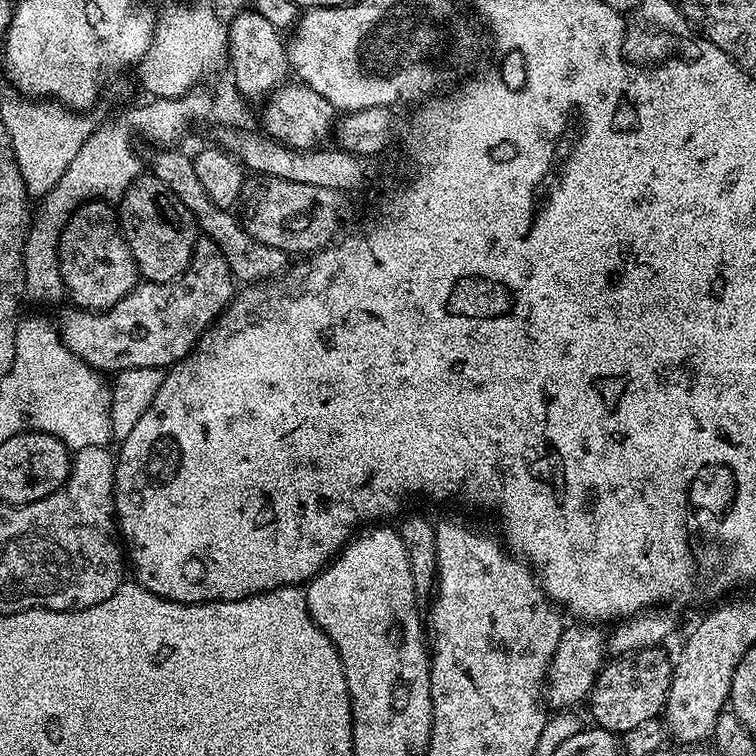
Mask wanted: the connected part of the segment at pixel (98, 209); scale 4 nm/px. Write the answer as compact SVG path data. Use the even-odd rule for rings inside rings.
M88 200L72 213L60 235L58 262L67 299L90 312L114 307L138 283L136 263L120 232L117 209L106 200Z

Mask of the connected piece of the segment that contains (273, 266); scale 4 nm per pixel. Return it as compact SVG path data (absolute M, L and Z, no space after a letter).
M172 146L167 150L160 150L160 153L152 160L151 171L158 177L163 184L172 191L190 210L190 214L196 220L197 229L207 239L213 240L222 250L226 262L230 266L233 277L240 282L267 282L283 273L289 267L289 253L282 250L274 250L274 246L266 246L262 242L254 239L239 219L236 220L227 208L219 208L206 194L202 187L202 181L198 178L198 173L194 171L194 162L189 153L179 152L179 147Z

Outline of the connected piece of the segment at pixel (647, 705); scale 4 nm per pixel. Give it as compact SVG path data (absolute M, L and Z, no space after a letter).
M663 647L640 648L636 652L627 652L625 656L617 656L609 659L601 668L590 693L590 705L592 704L592 716L597 725L608 732L623 734L634 730L641 722L650 722L657 719L663 713L664 703L670 690L672 681L673 657L664 653Z

